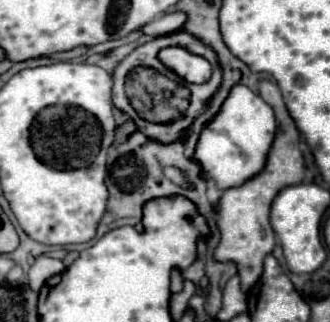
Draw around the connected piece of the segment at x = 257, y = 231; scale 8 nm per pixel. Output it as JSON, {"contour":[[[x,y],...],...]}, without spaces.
{"contour":[[[292,122],[292,136],[278,134],[278,138],[274,138],[266,168],[258,176],[248,180],[244,186],[226,190],[220,200],[218,228],[220,228],[222,240],[214,252],[214,258],[216,260],[232,260],[238,264],[238,274],[240,274],[244,292],[248,292],[258,282],[258,278],[262,276],[262,262],[272,252],[272,248],[276,244],[274,230],[268,220],[272,200],[276,198],[276,194],[282,188],[300,184],[304,180],[304,156],[298,148],[298,142],[300,142],[300,132]]]}

